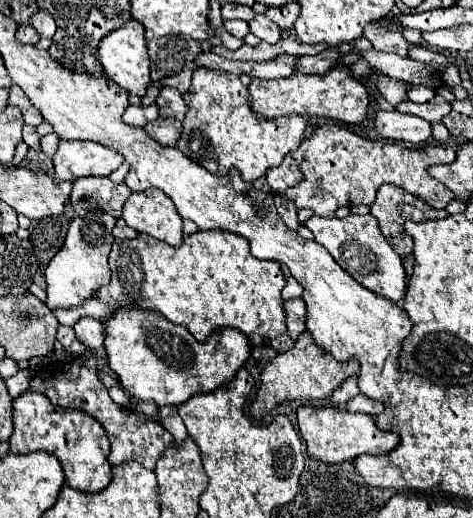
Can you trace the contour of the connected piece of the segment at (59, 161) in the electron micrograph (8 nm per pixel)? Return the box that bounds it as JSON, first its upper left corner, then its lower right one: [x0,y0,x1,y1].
[53,141,125,181]

